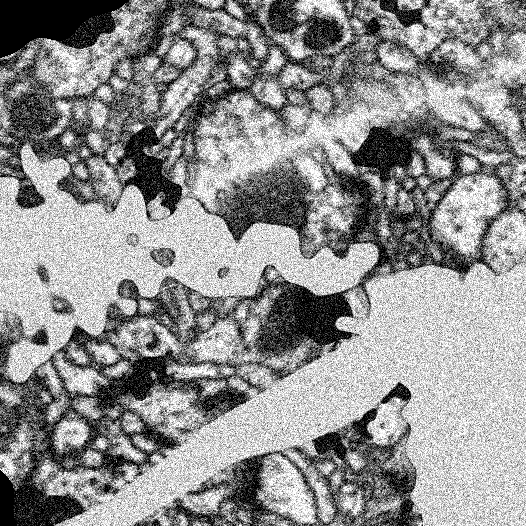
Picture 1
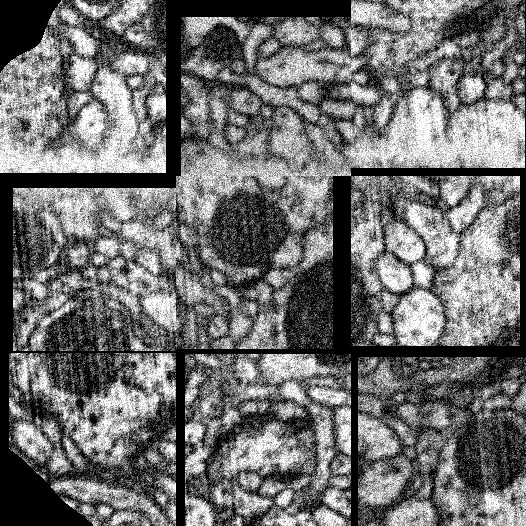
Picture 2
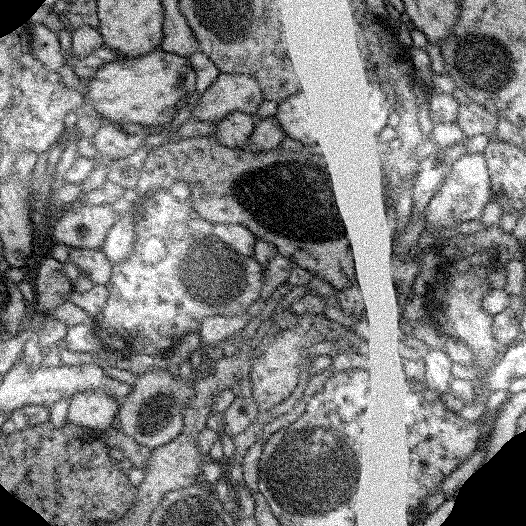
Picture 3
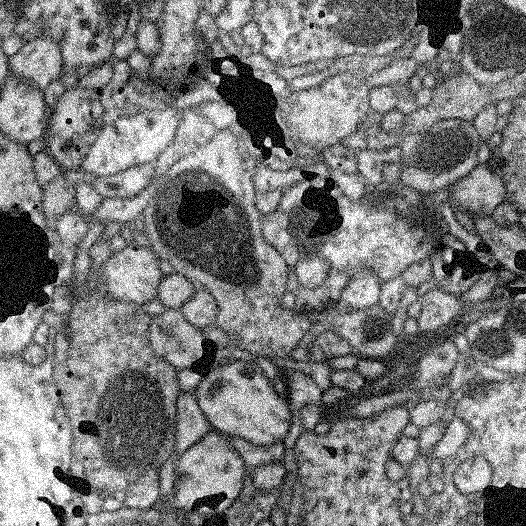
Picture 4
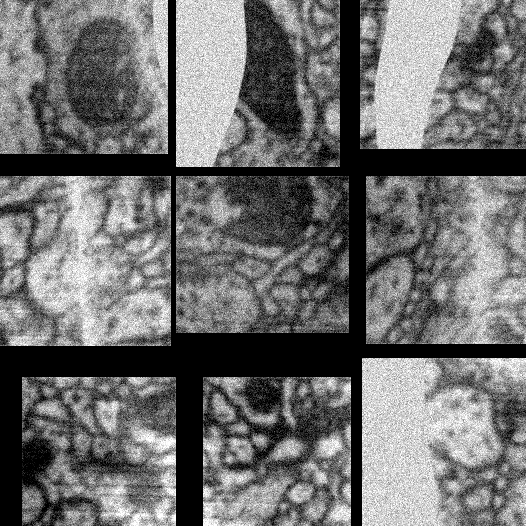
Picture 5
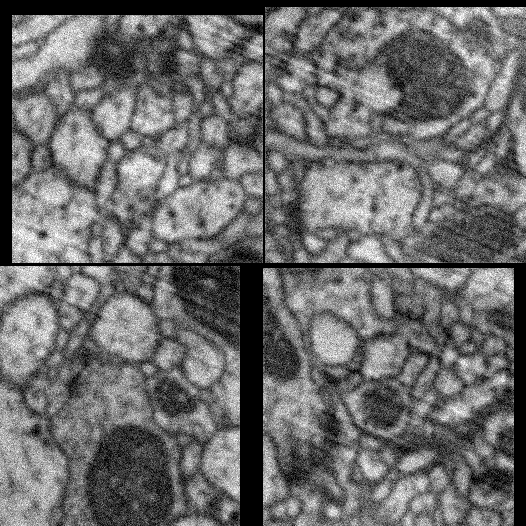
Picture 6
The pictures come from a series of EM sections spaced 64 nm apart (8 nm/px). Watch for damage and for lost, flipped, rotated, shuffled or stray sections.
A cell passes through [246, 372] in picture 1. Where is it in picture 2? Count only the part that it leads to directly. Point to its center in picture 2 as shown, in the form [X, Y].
[513, 258]

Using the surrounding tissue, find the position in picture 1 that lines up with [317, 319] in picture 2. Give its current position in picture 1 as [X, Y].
[284, 325]

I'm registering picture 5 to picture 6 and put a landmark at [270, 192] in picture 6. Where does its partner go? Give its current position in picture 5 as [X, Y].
[488, 114]

